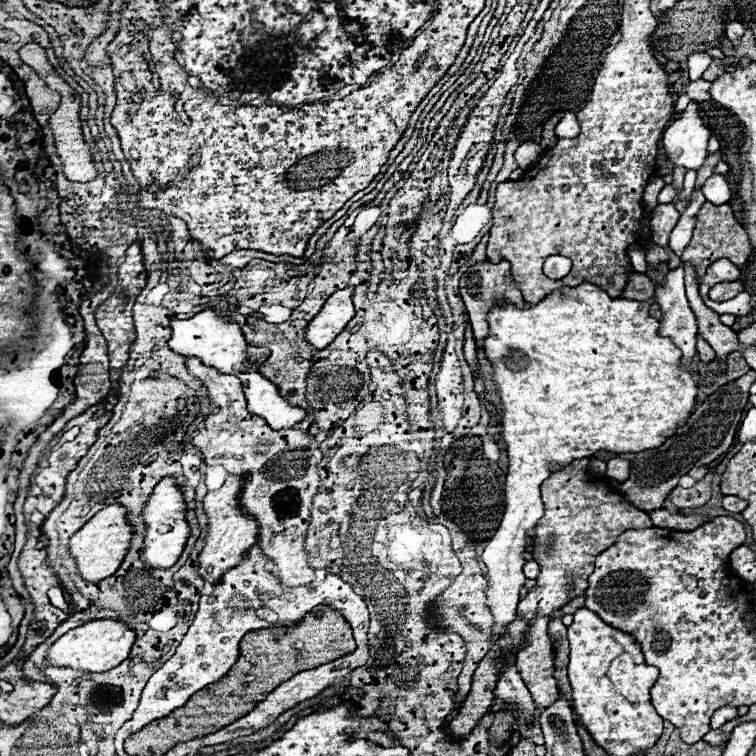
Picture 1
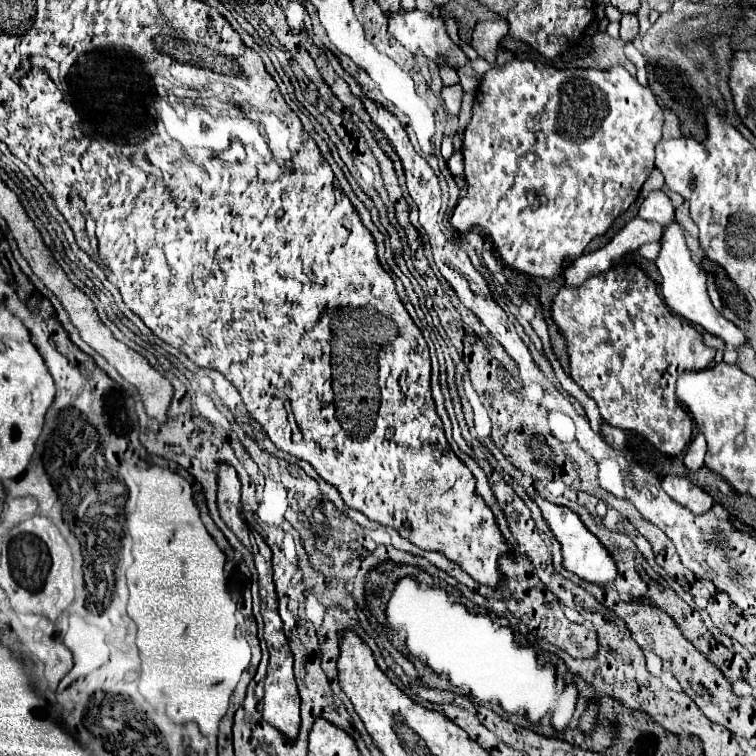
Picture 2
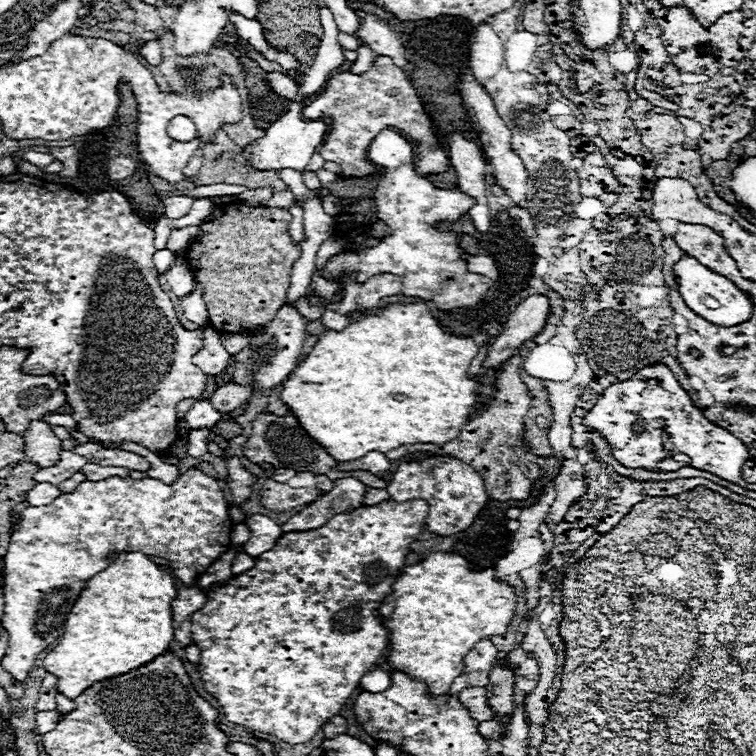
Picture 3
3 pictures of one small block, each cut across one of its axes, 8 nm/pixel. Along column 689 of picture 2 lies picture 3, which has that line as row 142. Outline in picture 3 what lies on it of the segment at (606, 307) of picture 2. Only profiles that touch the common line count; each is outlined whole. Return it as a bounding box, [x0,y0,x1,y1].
[302,54,450,180]

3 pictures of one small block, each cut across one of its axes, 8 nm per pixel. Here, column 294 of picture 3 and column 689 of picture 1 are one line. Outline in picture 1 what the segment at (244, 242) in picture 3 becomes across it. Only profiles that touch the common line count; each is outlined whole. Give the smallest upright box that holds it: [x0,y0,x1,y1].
[682,202,750,280]

